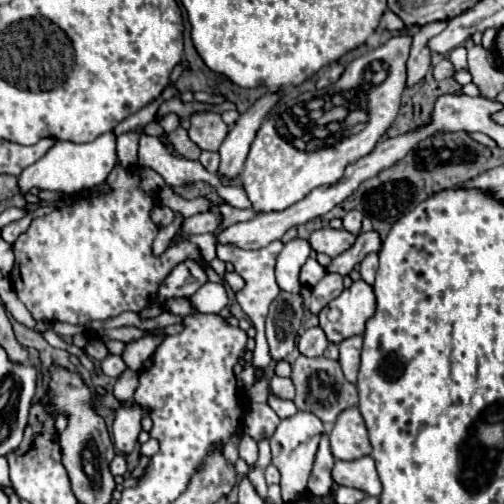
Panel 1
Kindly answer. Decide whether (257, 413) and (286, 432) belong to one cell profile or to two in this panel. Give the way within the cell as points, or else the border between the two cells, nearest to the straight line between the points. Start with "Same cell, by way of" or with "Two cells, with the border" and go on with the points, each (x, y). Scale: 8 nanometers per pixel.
Two cells, with the border (268, 440), (274, 435), (276, 428), (280, 425), (281, 419)

